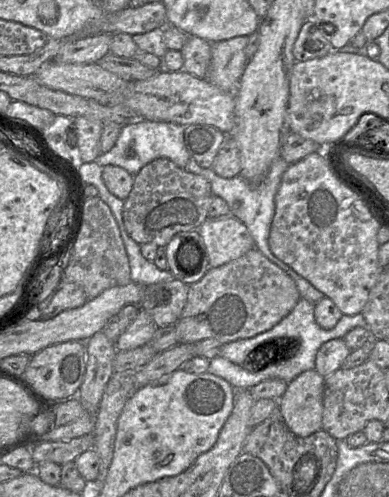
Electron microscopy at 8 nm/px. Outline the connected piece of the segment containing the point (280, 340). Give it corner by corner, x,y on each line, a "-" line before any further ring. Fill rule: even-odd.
301,298
294,309
284,317
277,325
268,331
258,334
248,339
238,339
222,345
220,356
231,362
243,365
252,352
259,353
262,358
267,355
267,369
260,369
264,374
277,375
276,379
288,382
289,379
298,372
306,370
306,367
315,369
315,360
319,348
327,341
337,338
343,338
350,330
355,327
368,329
368,324
361,313
355,315
344,315
332,329
326,330
320,327
314,317
315,304
304,298
-
287,344
296,347
290,351
-
285,349
285,354
279,353

